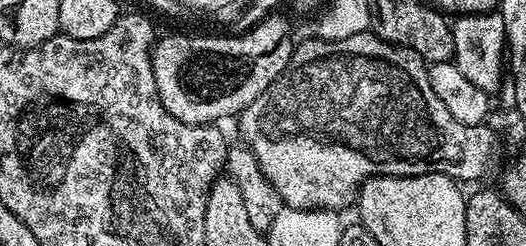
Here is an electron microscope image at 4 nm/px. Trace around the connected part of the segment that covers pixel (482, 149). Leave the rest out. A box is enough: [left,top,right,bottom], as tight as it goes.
[237,31,502,211]

